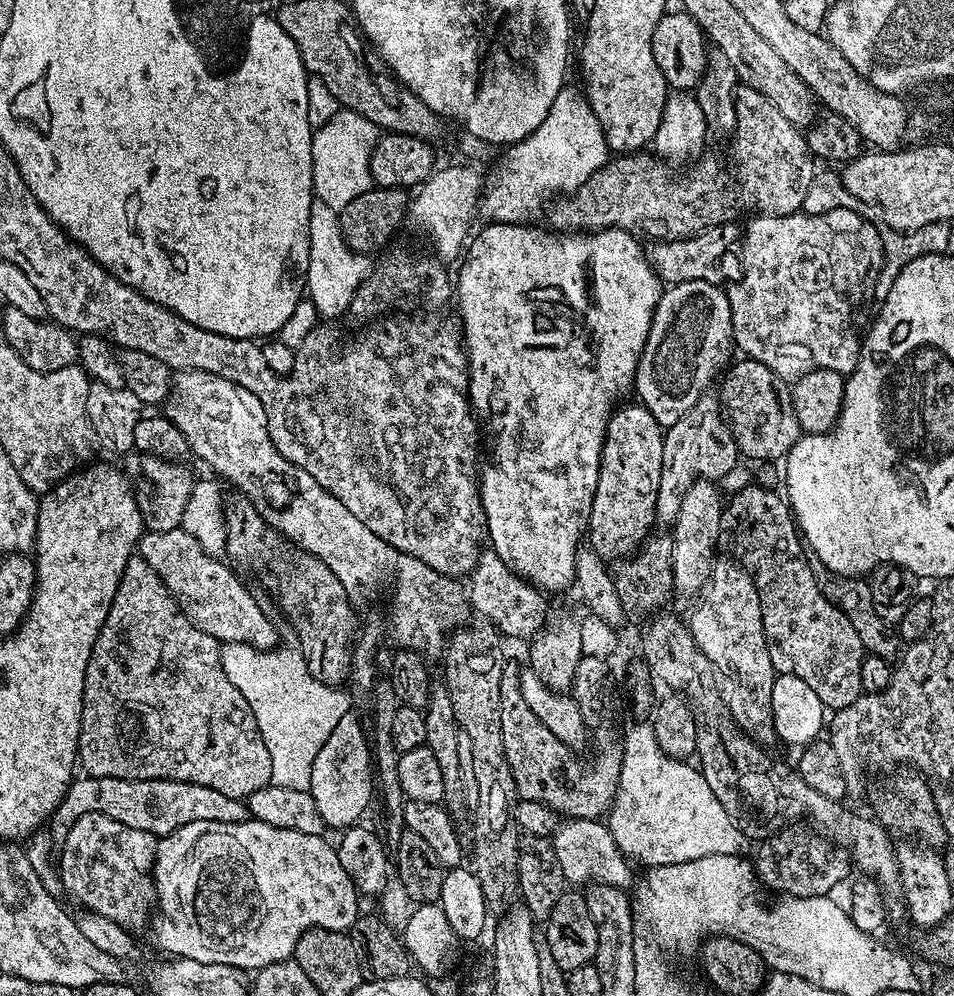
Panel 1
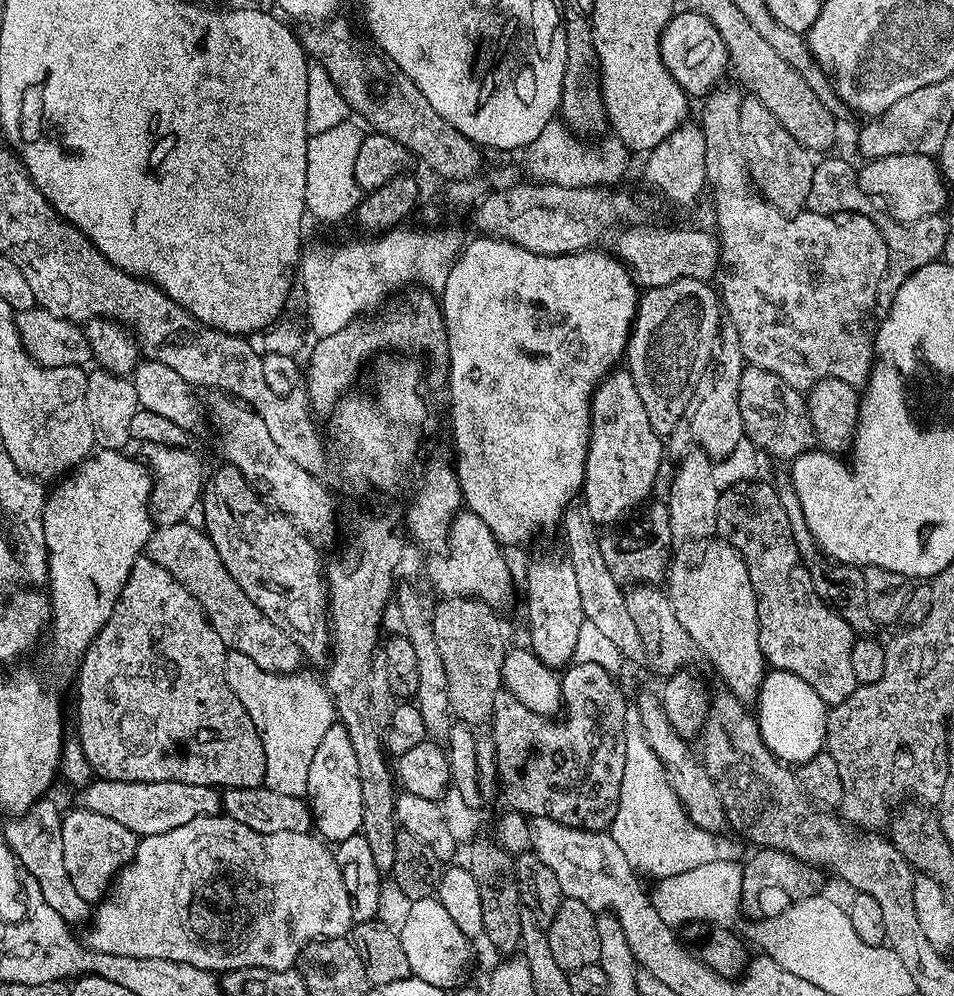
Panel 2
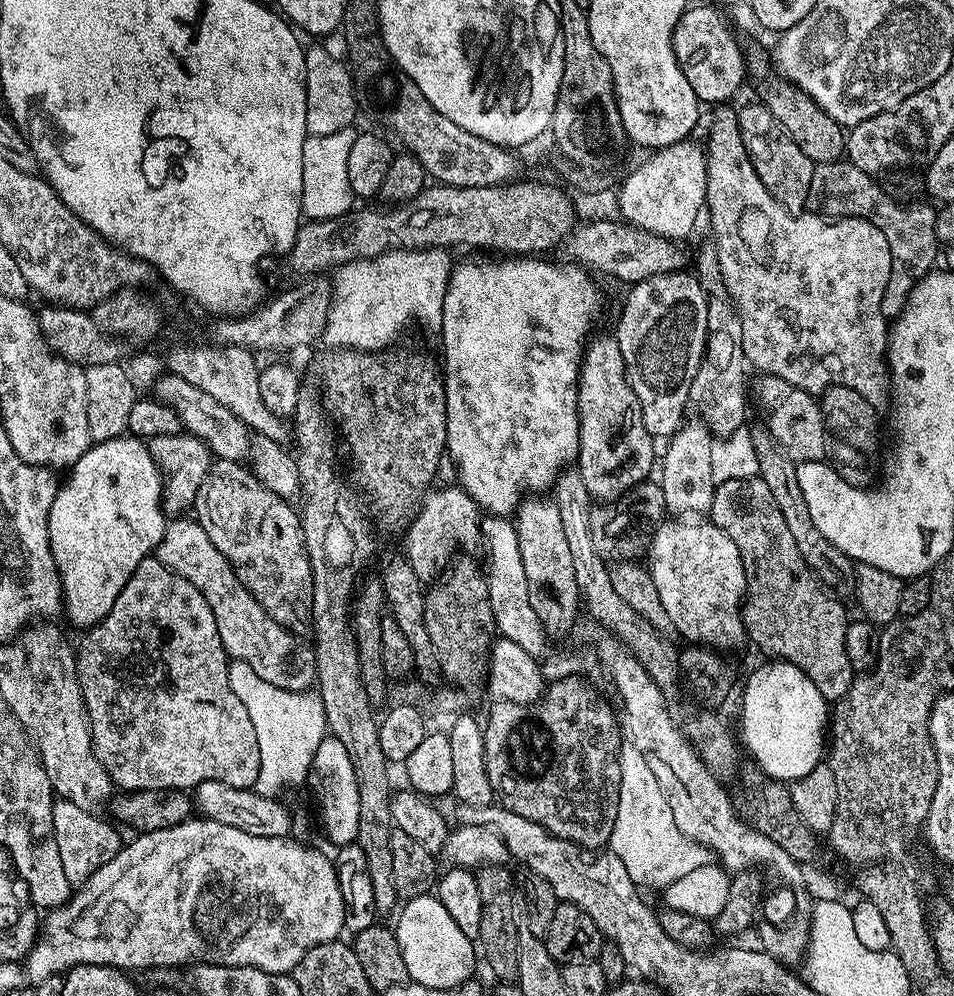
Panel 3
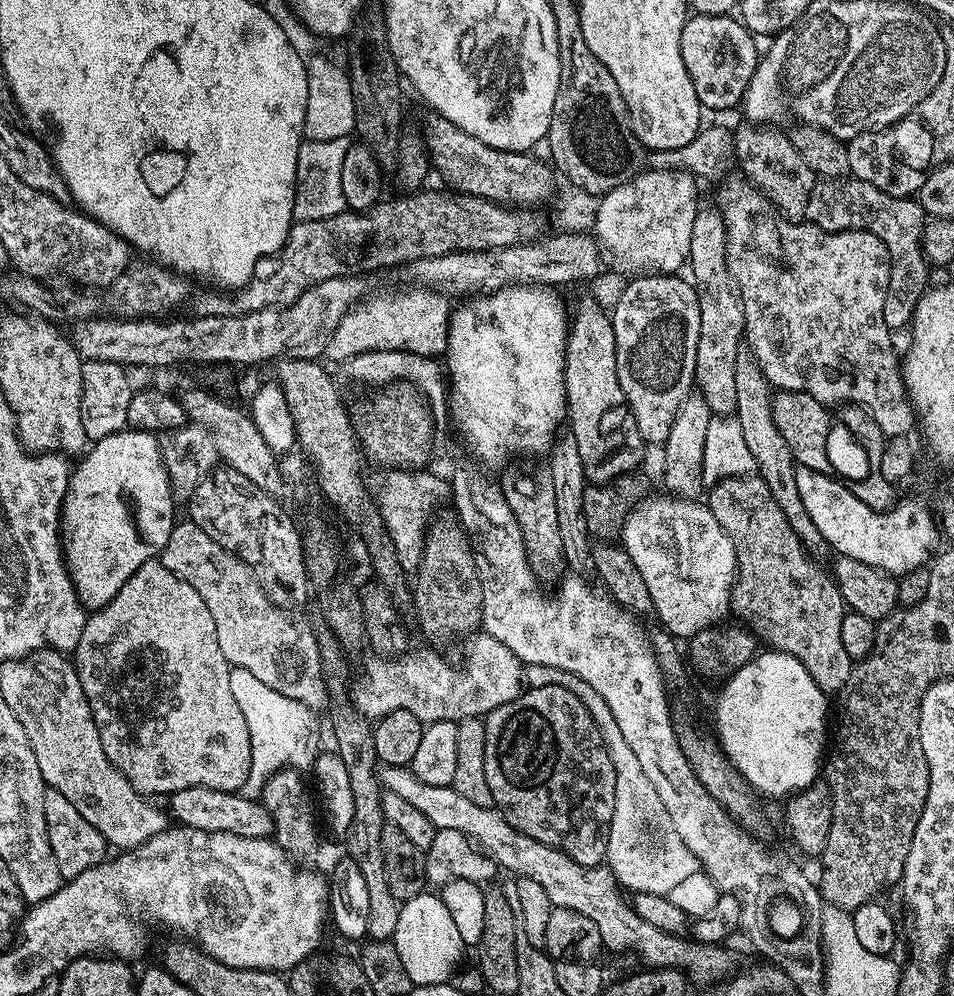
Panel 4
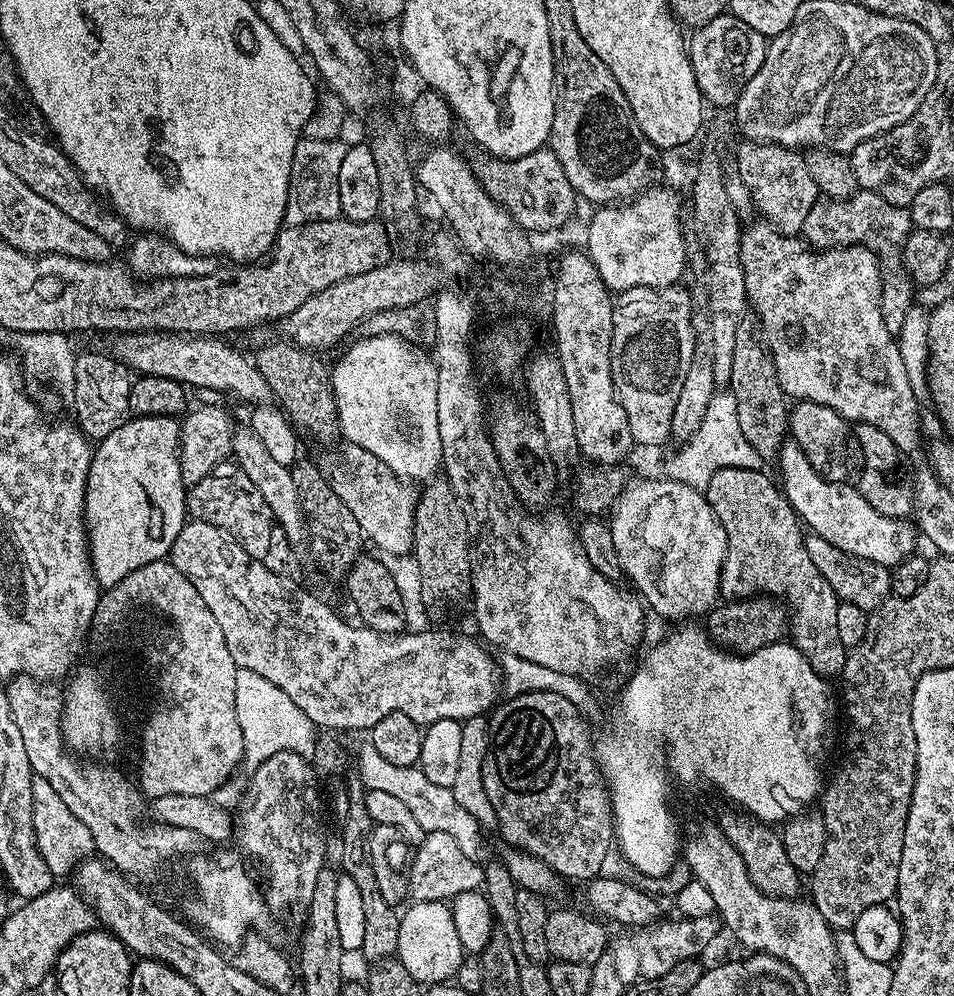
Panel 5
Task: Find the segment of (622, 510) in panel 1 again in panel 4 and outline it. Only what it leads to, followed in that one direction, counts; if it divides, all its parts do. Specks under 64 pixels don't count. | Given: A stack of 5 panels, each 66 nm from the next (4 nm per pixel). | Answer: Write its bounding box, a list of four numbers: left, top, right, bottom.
[564,296,646,485]

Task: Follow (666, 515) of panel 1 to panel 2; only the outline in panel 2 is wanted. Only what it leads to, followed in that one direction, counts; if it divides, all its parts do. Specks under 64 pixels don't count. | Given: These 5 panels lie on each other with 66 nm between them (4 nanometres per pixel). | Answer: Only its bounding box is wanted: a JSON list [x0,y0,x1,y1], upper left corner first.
[682,322,746,458]

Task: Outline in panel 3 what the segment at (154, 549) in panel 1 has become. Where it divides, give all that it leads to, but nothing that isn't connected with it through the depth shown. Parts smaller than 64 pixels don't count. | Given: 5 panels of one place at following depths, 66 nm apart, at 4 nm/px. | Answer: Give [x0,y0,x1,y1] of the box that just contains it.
[155,518,316,692]

